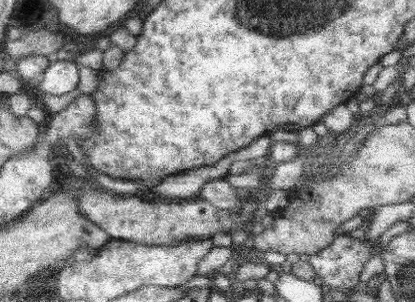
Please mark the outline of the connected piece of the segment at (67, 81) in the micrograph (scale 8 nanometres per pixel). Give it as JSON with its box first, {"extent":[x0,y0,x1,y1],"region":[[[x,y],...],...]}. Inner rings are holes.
{"extent":[37,59,78,95],"region":[[[56,59],[43,72],[43,80],[37,89],[51,95],[65,95],[78,89],[78,65],[72,60]]]}

